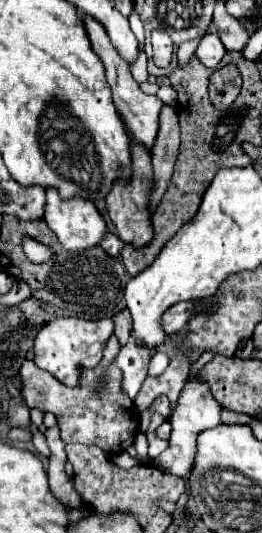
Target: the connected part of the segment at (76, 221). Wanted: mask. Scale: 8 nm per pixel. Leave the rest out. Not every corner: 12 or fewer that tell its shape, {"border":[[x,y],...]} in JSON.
{"border":[[46,188],[44,220],[66,250],[100,244],[90,200]]}

